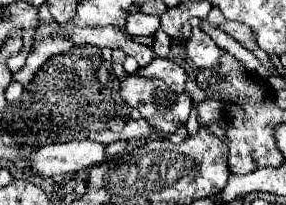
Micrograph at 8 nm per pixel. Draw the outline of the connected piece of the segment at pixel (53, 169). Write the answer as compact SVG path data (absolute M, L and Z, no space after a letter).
M70 141L70 143L54 143L40 147L34 151L32 159L28 161L30 169L44 175L76 175L94 165L104 163L106 159L106 145L98 141Z

